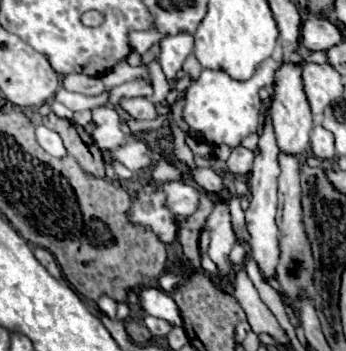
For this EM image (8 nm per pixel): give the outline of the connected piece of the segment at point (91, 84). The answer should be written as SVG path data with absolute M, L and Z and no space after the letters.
M66 75L64 77L64 89L68 91L80 91L84 95L100 95L106 87L100 79L92 79L88 75Z

